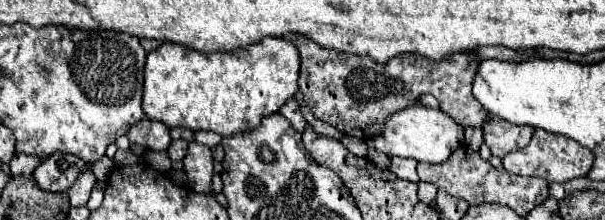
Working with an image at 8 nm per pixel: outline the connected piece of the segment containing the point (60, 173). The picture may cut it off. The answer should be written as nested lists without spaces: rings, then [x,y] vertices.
[[[55,152],[49,158],[45,158],[33,172],[33,180],[41,190],[47,192],[67,192],[81,170],[85,170],[87,164],[71,154]]]

